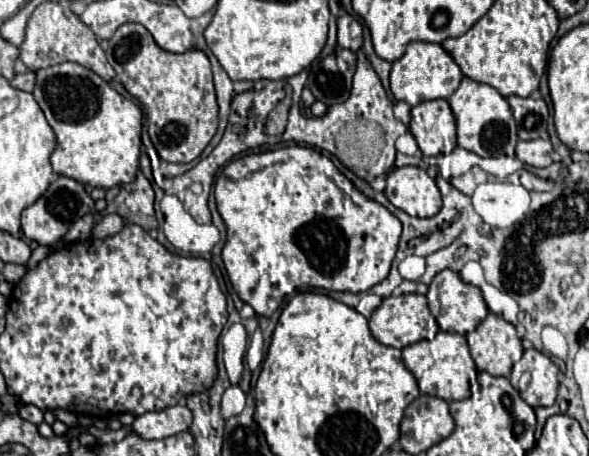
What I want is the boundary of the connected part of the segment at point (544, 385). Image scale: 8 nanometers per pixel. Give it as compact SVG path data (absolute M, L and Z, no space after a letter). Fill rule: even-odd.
M529 349L523 353L521 361L513 367L511 383L515 387L517 387L517 381L523 371L531 373L531 383L529 383L527 391L521 393L521 397L531 407L553 405L555 397L557 397L557 389L559 389L559 379L557 379L559 367L545 353L537 351L537 349Z

